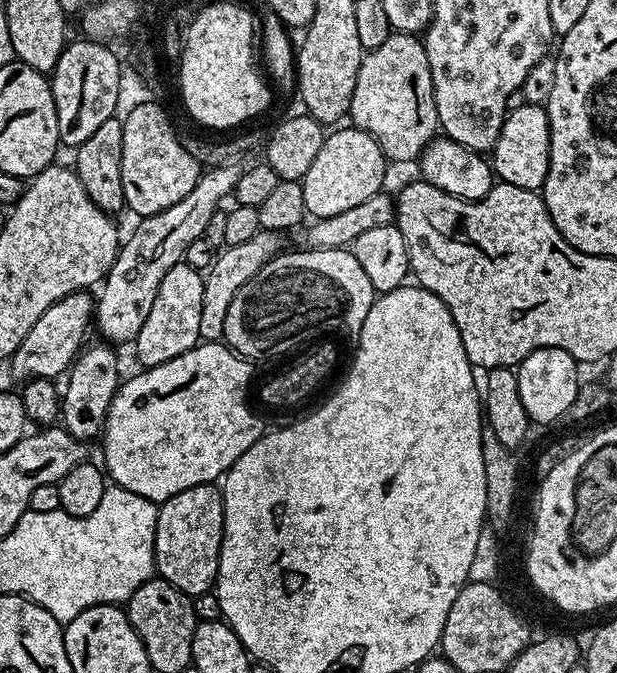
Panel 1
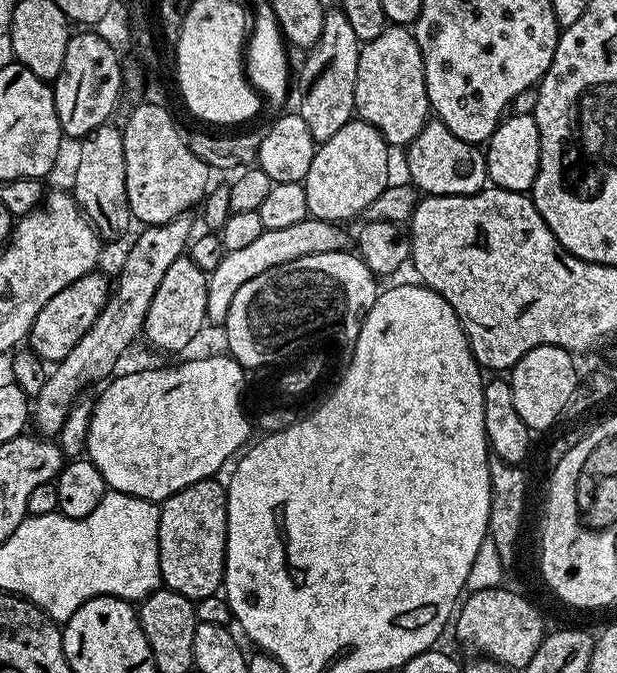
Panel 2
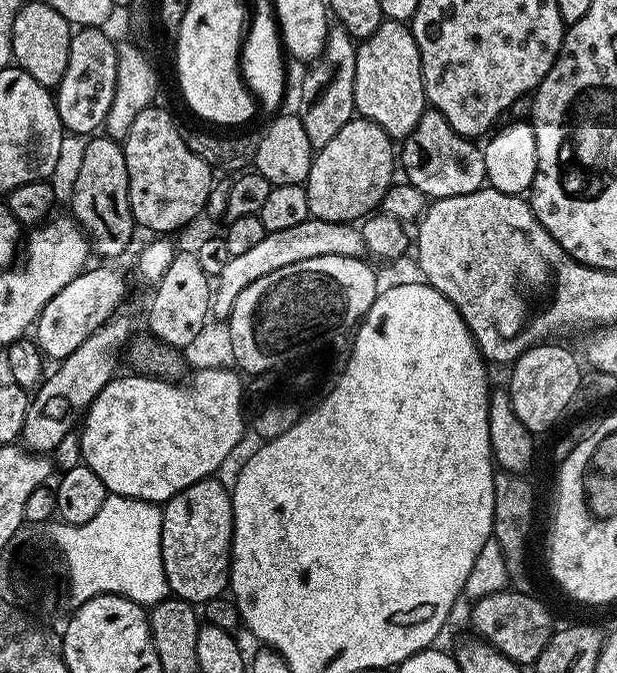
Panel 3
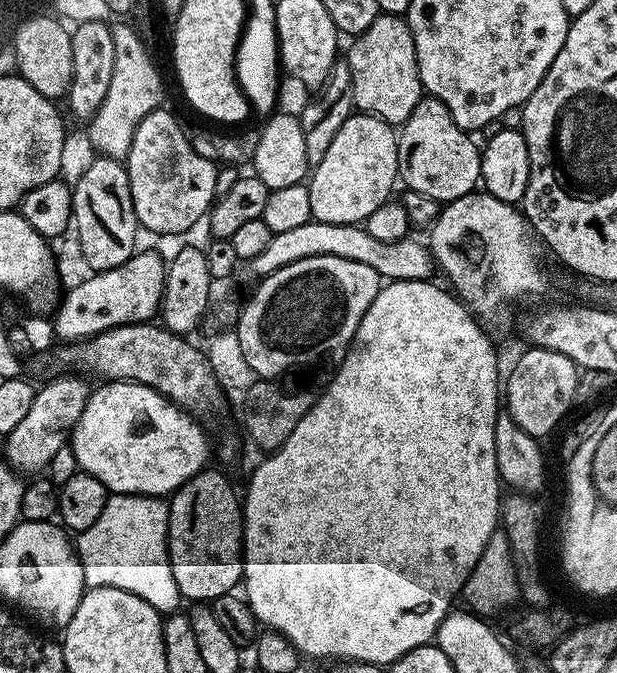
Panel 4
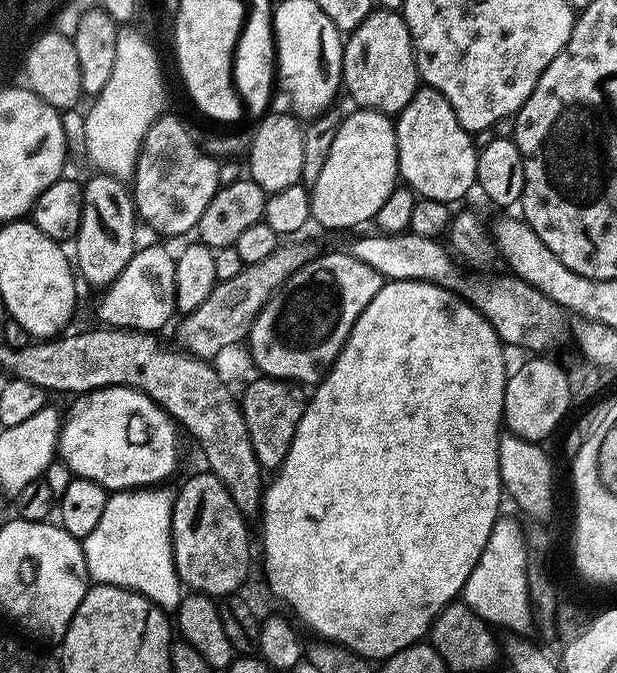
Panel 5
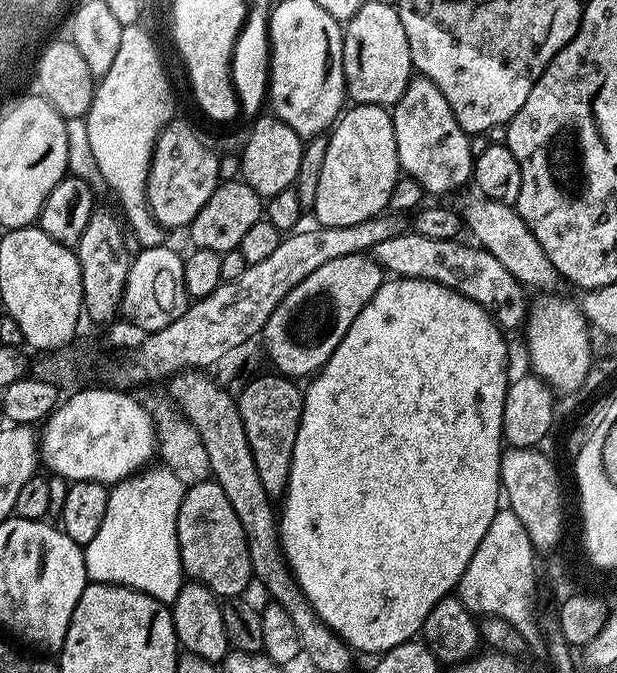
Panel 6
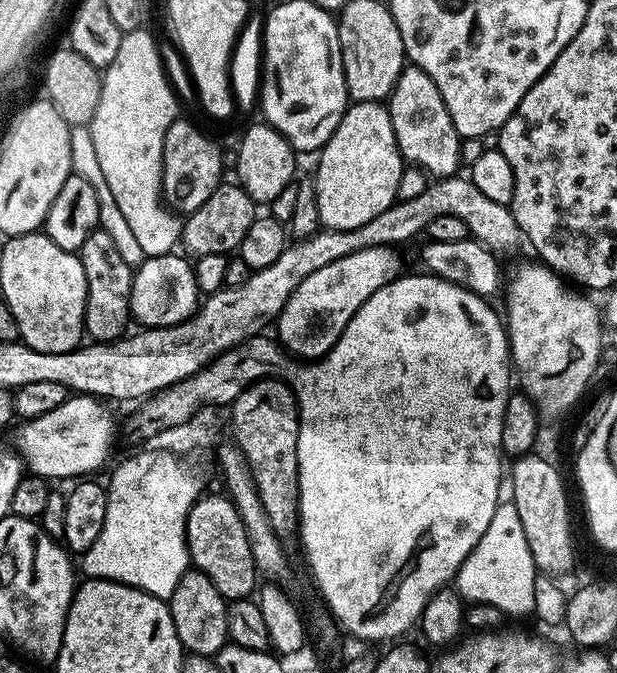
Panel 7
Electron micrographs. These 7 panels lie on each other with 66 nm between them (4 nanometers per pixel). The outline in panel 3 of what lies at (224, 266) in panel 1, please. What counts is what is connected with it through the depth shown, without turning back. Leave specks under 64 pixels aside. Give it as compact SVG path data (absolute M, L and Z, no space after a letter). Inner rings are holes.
M308 219L298 222L298 226L290 226L286 230L266 232L262 242L246 254L231 256L226 262L226 270L215 281L212 293L210 312L213 317L226 318L232 313L236 300L245 295L246 290L259 285L266 274L276 274L278 270L294 266L294 262L306 262L306 258L326 258L341 256L342 258L361 258L366 247L359 227L352 222L330 222L329 220Z

